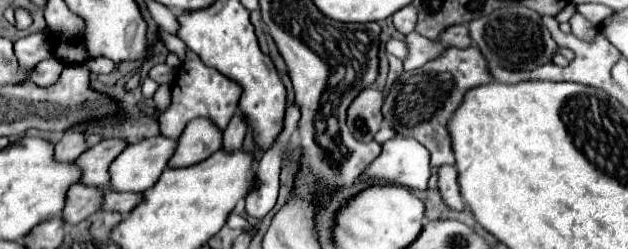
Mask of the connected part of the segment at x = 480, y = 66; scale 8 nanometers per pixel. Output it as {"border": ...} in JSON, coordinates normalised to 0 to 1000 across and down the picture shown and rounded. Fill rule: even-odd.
{"border":[[[712,189],[712,205],[699,237],[689,237],[661,285],[642,285],[632,309],[632,325],[619,349],[607,454],[619,494],[619,510],[632,526],[635,550],[658,550],[674,590],[683,598],[689,671],[699,671],[709,655],[725,663],[715,534],[709,510],[715,486],[715,462],[731,430],[740,365],[760,341],[775,341],[779,325],[782,309],[779,309],[775,245],[769,237],[760,189],[747,189],[747,197]],[[702,293],[712,293],[712,301],[702,301]]]}

